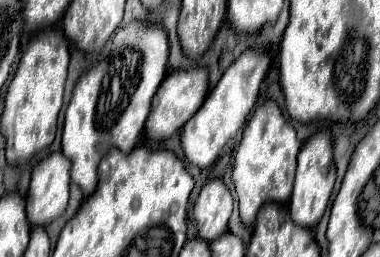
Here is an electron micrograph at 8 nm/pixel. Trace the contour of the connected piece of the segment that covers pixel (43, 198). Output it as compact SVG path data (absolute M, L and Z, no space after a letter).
M53 152L33 168L27 192L27 218L31 226L49 224L65 212L69 170L71 162L61 152Z

